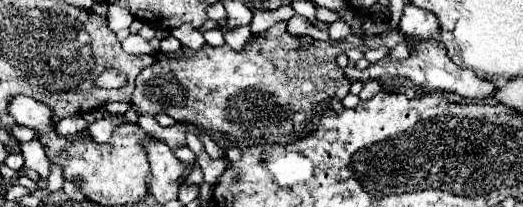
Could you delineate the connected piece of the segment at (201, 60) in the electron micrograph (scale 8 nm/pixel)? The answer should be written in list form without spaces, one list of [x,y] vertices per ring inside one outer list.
[[[287,21],[275,23],[259,35],[251,35],[241,51],[235,51],[229,45],[203,45],[195,55],[187,47],[181,47],[175,53],[155,53],[155,63],[151,67],[145,67],[135,79],[131,103],[137,115],[157,115],[165,111],[175,121],[191,123],[197,125],[197,129],[205,131],[211,129],[217,133],[225,133],[229,139],[241,143],[253,141],[255,145],[261,143],[261,139],[263,143],[283,143],[283,139],[293,141],[305,137],[305,131],[311,133],[315,129],[313,125],[321,103],[327,103],[327,97],[343,99],[349,93],[351,81],[347,77],[341,77],[341,69],[337,67],[335,57],[352,46],[345,42],[327,47],[327,43],[323,41],[301,45],[299,39],[295,35],[287,35],[285,29]]]

